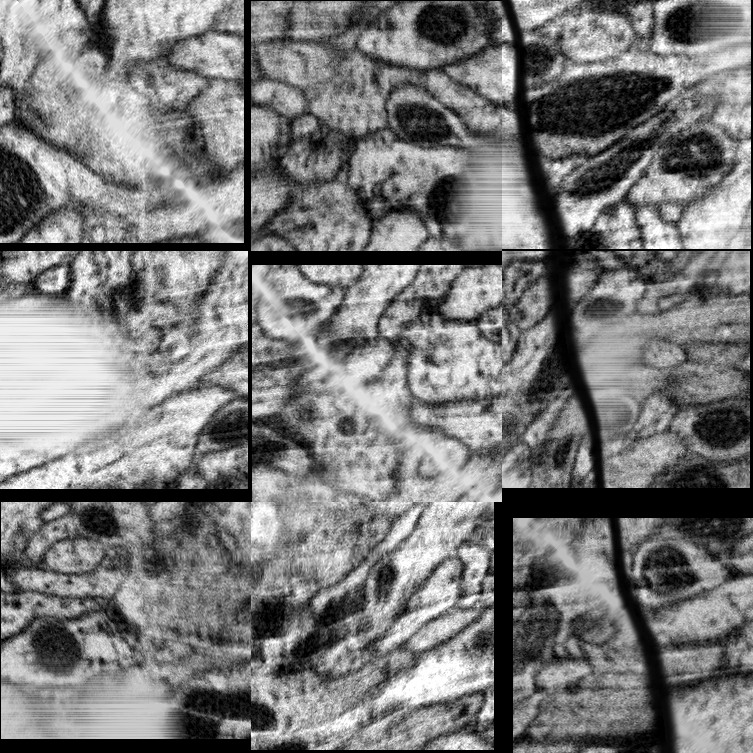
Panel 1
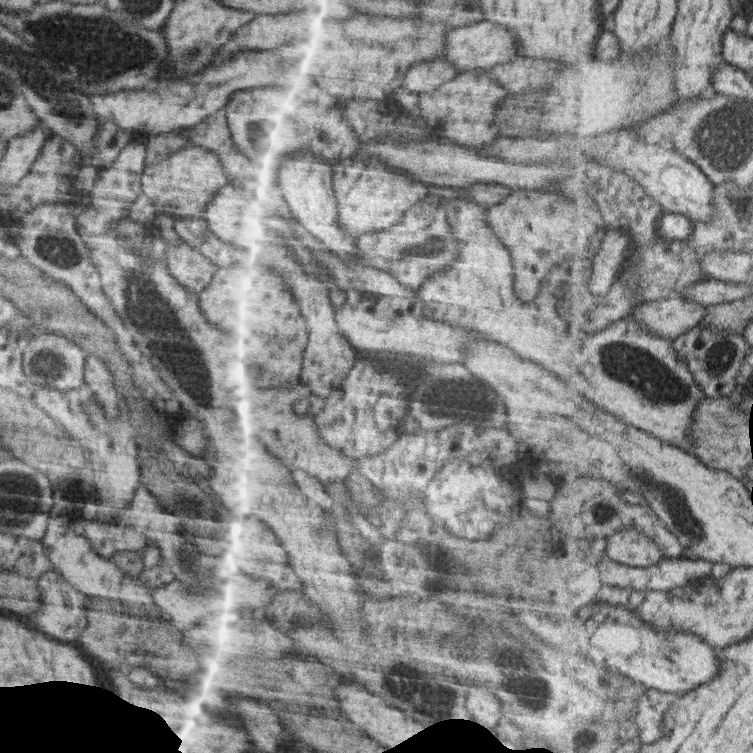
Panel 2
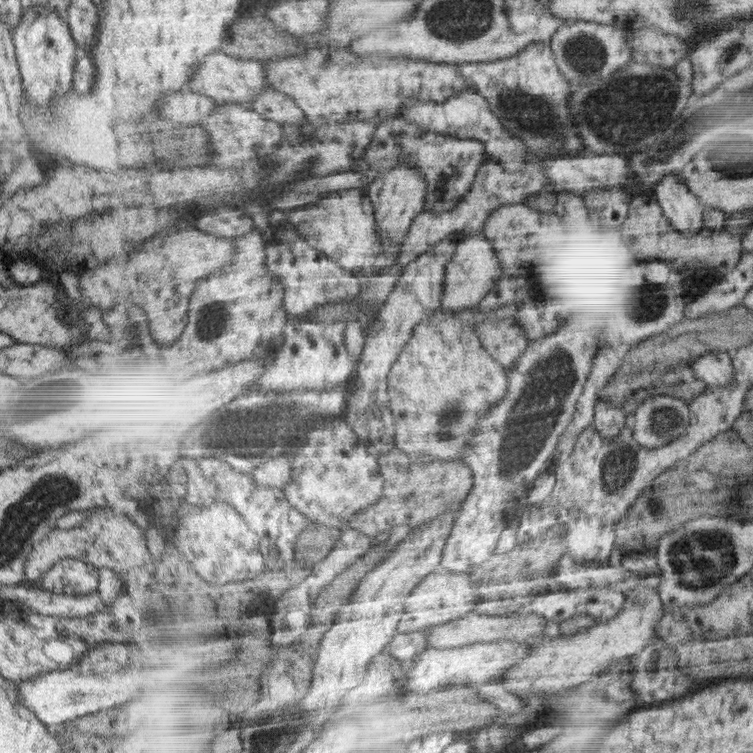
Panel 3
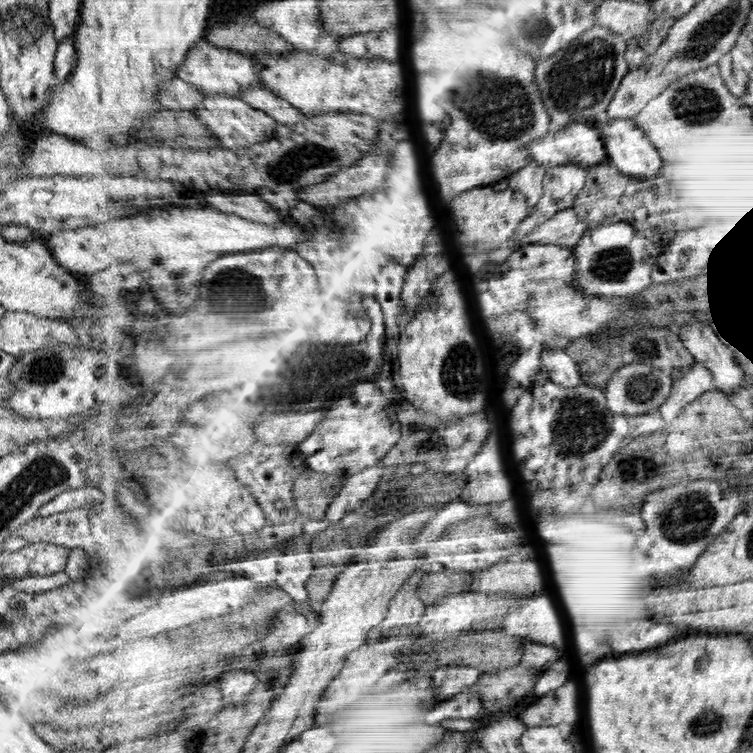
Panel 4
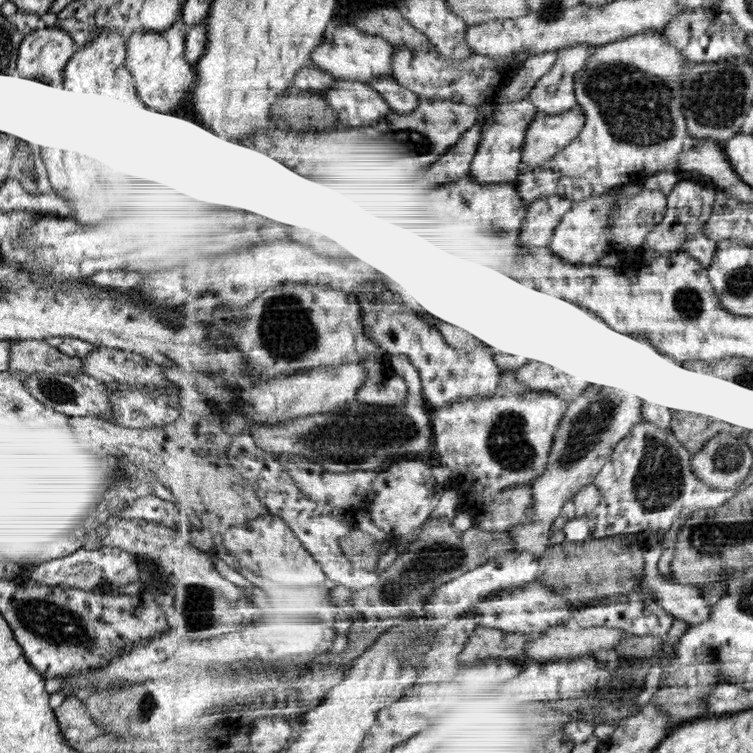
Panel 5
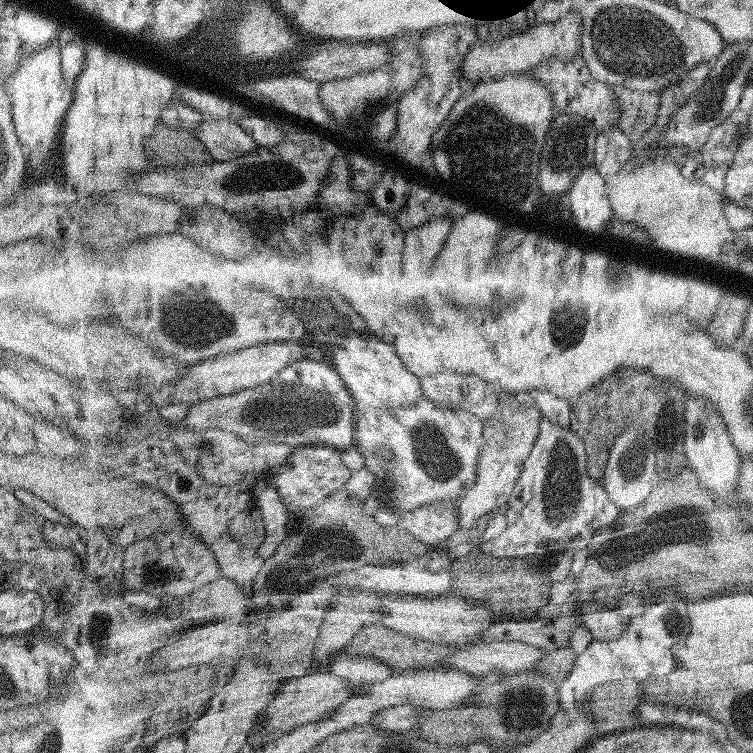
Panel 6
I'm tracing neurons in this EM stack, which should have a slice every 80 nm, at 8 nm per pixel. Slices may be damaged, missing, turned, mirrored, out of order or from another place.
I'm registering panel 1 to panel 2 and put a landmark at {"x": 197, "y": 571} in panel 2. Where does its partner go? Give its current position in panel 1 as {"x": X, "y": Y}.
{"x": 528, "y": 638}

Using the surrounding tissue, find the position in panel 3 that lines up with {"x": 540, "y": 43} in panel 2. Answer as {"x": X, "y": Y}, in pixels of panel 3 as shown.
{"x": 153, "y": 68}

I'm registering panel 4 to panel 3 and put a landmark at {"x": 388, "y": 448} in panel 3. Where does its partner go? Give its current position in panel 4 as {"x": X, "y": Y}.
{"x": 402, "y": 395}

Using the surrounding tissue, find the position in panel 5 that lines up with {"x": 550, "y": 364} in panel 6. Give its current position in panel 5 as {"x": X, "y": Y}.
{"x": 663, "y": 327}

